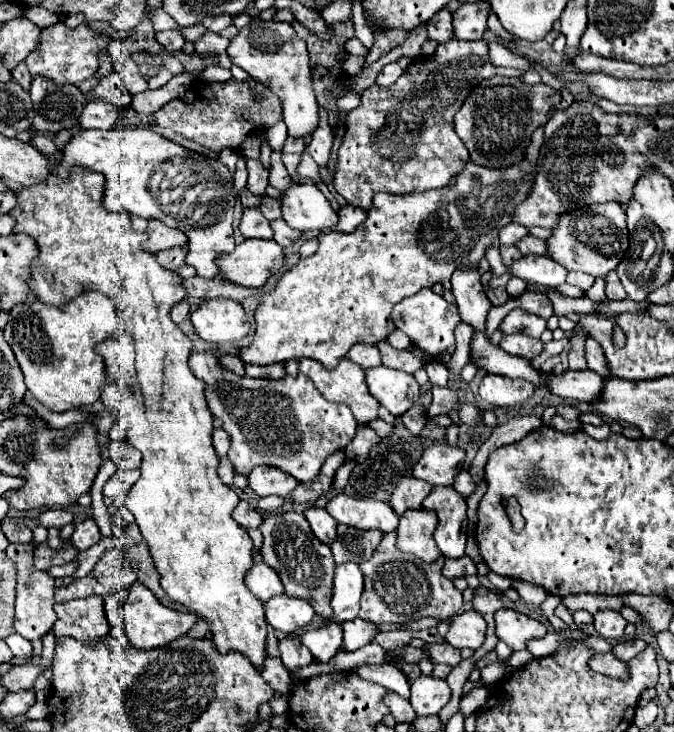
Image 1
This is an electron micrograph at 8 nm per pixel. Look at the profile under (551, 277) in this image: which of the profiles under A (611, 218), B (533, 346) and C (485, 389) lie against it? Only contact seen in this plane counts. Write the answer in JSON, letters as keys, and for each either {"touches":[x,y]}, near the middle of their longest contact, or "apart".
{"A":{"touches":[558,262]},"B":"apart","C":"apart"}

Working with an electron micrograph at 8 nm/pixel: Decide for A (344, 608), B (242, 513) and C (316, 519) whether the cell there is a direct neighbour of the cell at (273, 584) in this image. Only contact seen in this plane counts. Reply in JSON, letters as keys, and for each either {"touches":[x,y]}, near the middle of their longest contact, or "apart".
{"A":"apart","B":"apart","C":"apart"}

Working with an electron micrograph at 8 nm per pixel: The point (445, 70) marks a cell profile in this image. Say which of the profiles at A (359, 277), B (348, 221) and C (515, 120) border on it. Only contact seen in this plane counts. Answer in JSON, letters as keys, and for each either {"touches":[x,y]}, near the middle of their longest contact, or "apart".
{"A":{"touches":[418,191]},"B":{"touches":[357,206]},"C":{"touches":[458,110]}}

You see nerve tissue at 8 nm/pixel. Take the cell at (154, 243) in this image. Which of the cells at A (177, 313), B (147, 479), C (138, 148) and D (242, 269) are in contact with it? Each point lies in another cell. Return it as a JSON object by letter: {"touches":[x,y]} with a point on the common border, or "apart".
{"A":"apart","B":{"touches":[145,248]},"C":{"touches":[172,227]},"D":"apart"}

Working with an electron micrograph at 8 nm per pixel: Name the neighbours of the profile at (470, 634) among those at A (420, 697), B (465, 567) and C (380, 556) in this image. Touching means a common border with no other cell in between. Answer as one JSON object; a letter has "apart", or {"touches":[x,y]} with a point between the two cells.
{"A":"apart","B":"apart","C":{"touches":[456,615]}}

